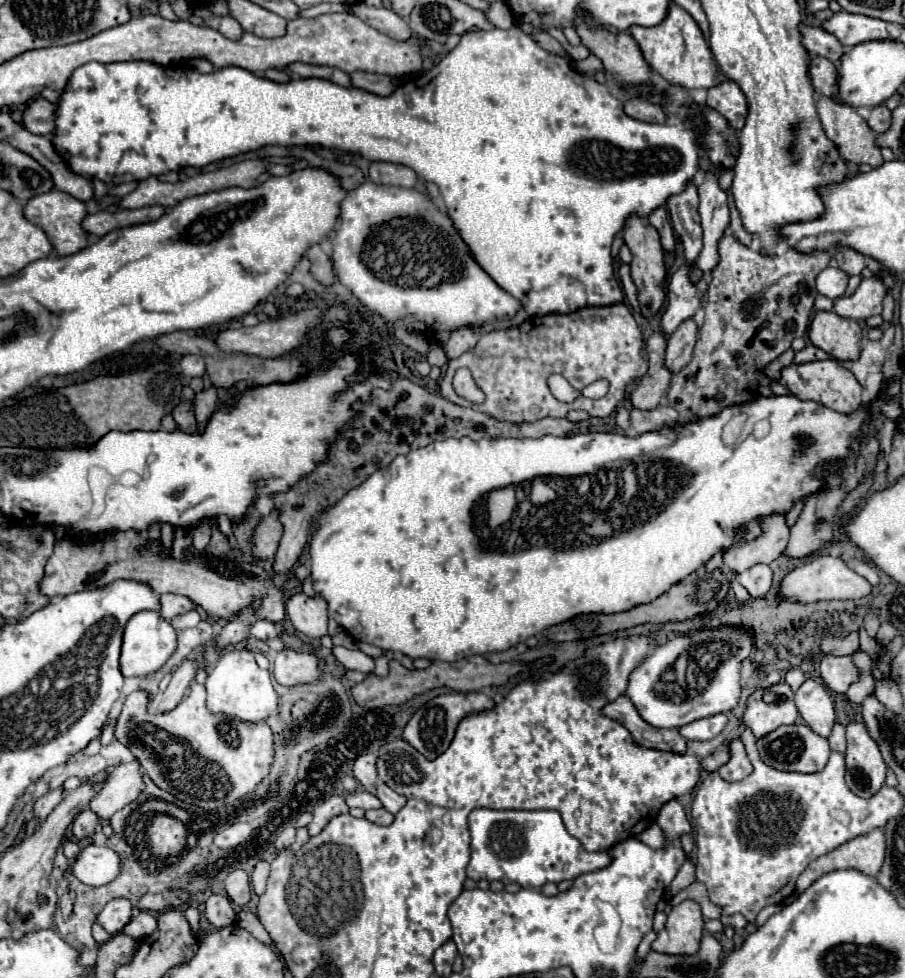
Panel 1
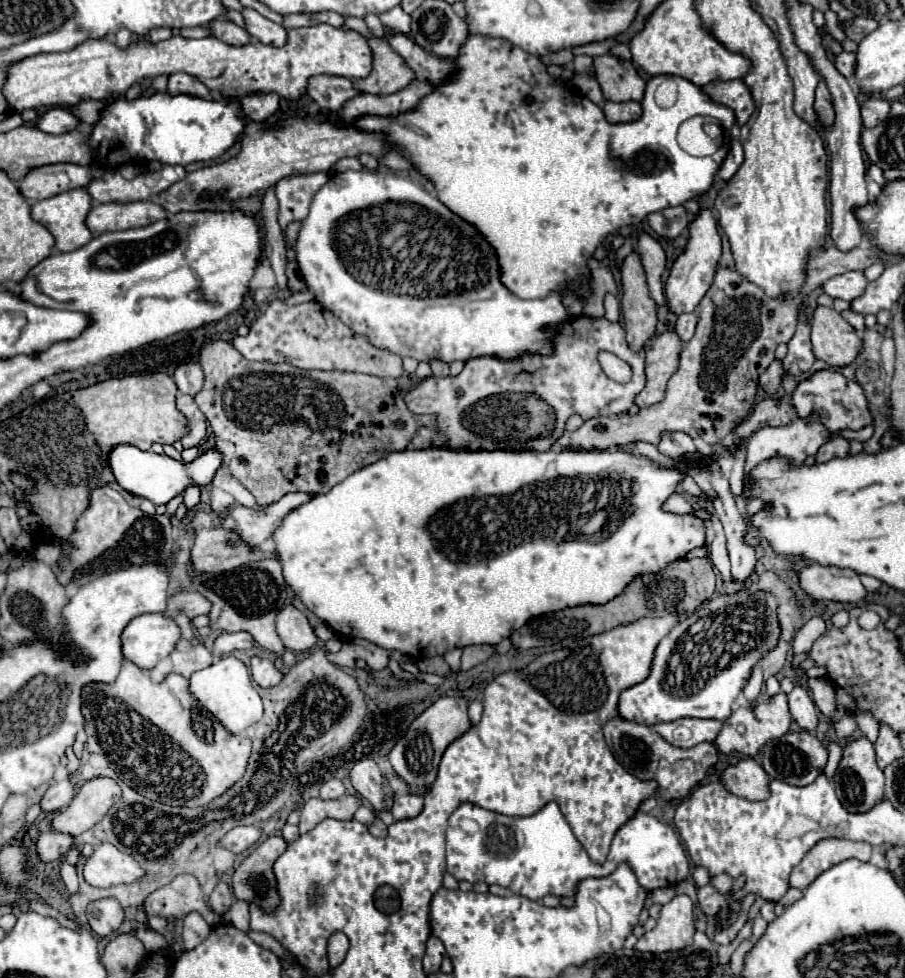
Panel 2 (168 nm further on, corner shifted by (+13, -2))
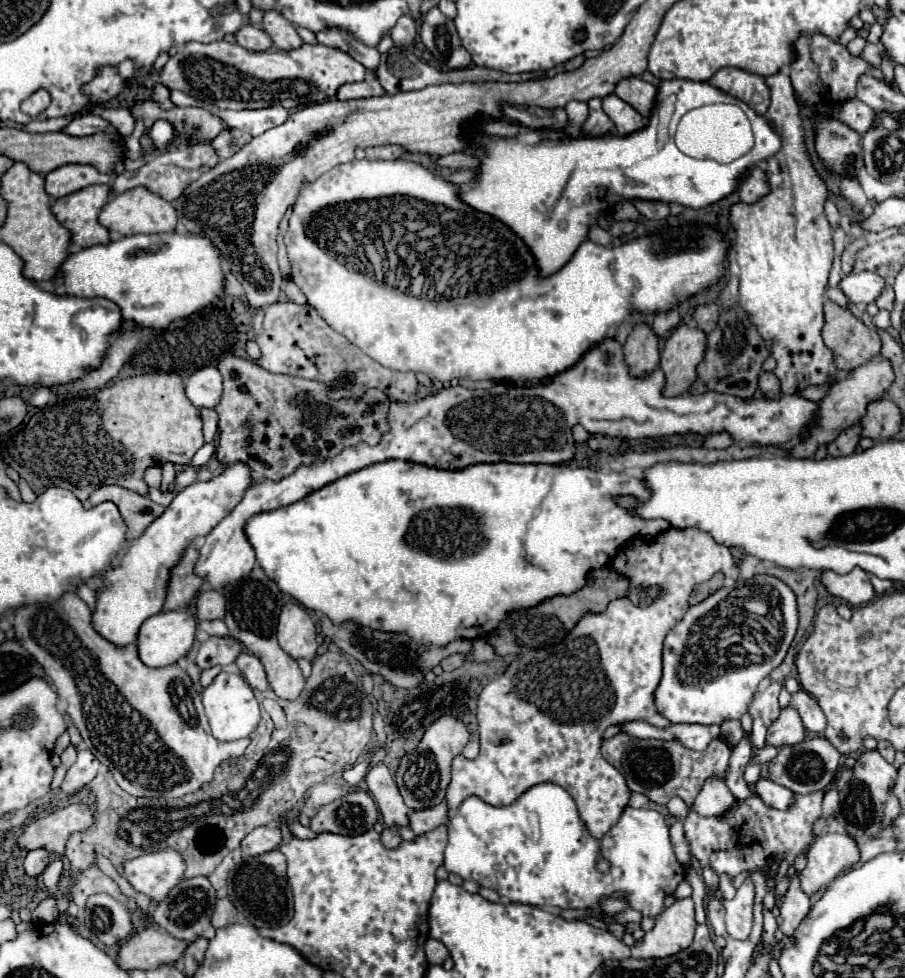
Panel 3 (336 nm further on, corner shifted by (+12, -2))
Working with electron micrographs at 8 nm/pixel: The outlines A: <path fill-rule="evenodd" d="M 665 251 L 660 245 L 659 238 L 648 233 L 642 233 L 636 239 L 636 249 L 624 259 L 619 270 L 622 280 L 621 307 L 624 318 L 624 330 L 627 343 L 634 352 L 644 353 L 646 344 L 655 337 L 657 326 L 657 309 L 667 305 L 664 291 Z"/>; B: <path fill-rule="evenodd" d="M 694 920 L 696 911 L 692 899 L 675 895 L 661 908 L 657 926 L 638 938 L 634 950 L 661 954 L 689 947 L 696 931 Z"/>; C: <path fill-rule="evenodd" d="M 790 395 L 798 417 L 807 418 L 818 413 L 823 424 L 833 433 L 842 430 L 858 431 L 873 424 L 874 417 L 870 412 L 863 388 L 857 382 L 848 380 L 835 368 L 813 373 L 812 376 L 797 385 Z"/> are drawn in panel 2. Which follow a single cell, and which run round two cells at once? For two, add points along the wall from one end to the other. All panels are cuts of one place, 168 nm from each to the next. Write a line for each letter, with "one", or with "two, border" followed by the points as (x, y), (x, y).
A: two, border (635, 249), (645, 272), (648, 295), (658, 307)
B: one
C: one

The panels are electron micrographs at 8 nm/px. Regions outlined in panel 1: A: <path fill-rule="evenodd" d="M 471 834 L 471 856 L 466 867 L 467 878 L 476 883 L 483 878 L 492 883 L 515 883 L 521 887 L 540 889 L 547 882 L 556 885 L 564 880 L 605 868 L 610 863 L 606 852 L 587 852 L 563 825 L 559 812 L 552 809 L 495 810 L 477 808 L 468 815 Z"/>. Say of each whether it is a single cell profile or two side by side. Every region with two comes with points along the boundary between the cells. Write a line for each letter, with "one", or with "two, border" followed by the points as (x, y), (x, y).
A: one

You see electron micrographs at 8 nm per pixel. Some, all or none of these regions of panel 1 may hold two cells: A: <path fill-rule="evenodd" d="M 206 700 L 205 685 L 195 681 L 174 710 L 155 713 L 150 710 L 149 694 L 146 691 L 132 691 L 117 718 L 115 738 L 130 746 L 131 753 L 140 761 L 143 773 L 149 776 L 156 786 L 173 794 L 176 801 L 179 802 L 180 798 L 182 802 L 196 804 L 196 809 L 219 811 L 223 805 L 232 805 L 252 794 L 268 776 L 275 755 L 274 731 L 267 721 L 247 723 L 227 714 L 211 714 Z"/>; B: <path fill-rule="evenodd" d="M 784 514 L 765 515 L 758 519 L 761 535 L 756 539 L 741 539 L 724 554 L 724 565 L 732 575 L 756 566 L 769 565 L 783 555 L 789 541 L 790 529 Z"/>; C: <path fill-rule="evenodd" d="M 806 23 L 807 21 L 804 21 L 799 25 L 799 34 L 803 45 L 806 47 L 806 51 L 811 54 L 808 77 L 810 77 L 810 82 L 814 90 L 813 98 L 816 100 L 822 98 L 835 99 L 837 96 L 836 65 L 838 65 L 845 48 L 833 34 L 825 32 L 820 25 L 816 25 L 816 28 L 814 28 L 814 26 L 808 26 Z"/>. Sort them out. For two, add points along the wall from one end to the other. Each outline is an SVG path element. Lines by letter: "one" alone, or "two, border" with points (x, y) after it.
A: one
B: one
C: two, border (811, 55), (823, 55), (835, 66)

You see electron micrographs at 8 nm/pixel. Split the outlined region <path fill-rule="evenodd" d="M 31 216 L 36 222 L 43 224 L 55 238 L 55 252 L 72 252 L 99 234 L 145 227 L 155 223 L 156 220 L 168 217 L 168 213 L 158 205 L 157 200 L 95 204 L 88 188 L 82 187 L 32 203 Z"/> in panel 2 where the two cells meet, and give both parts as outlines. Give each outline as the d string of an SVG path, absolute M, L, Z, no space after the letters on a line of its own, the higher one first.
M75 188L57 196L32 203L31 216L39 224L43 224L55 238L55 252L72 252L90 242L94 235L86 225L86 219L95 203L89 195L88 188Z
M157 200L96 203L86 219L87 228L94 237L105 232L117 232L145 227L168 217Z

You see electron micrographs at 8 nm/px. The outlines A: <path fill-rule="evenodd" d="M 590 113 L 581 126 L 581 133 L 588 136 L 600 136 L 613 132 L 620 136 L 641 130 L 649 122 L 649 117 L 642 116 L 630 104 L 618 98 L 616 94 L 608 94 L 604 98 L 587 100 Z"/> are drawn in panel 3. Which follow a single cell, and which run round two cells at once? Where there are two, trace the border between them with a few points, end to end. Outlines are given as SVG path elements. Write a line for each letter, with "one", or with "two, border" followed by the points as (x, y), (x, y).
A: two, border (601, 98), (601, 107), (613, 124), (615, 132)

